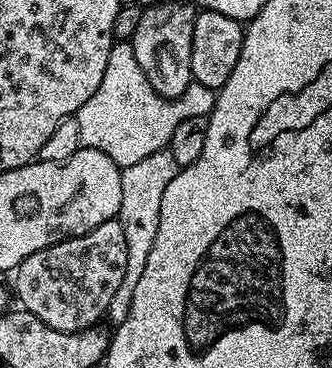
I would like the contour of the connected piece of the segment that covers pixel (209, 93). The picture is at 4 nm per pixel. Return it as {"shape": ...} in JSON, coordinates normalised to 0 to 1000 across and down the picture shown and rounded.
{"shape":[[[346,114],[337,144],[325,144],[325,177],[313,185],[301,242],[289,242],[289,253],[277,253],[235,299],[241,383],[250,399],[325,416],[361,457],[410,448],[410,438],[434,438],[434,427],[458,427],[458,416],[503,408],[542,329],[566,329],[566,318],[630,315],[645,293],[648,255],[648,239],[572,223],[536,266],[494,266],[449,228],[446,209],[422,188],[398,117]]]}

